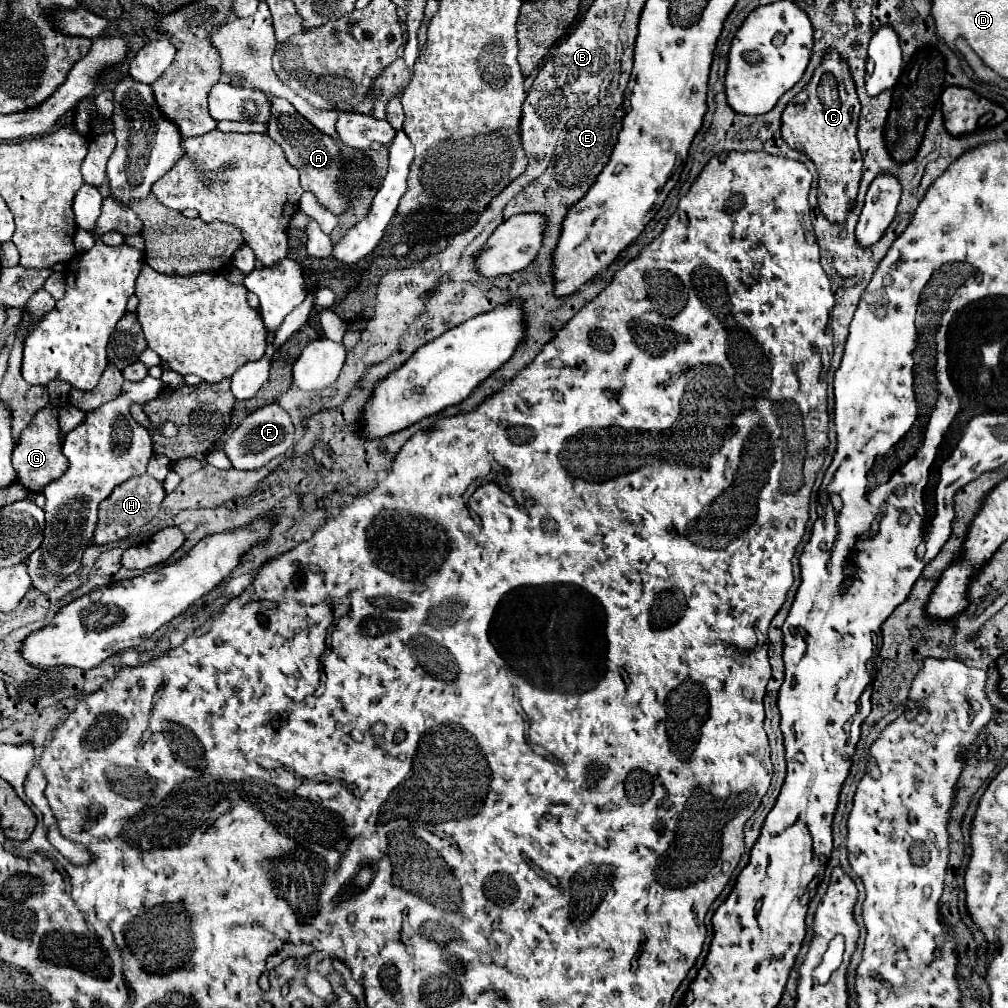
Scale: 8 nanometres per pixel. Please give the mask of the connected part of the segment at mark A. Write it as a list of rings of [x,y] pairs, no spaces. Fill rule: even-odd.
[[[269,97],[269,103],[271,103],[271,117],[267,123],[267,129],[269,129],[267,133],[273,141],[281,145],[281,149],[287,155],[287,161],[299,169],[301,187],[305,191],[315,193],[317,201],[323,207],[327,207],[331,213],[341,215],[349,207],[349,201],[339,193],[339,187],[337,187],[337,173],[341,169],[337,141],[313,129],[313,125],[309,125],[309,121],[305,121],[305,117],[301,117],[293,109],[293,105],[289,105],[289,101],[279,97]]]

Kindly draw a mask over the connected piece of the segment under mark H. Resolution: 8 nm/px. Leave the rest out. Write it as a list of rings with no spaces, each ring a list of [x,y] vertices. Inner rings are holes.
[[[151,475],[131,477],[123,485],[115,487],[111,497],[105,499],[99,505],[99,523],[97,523],[95,537],[93,537],[95,543],[105,545],[105,543],[111,543],[111,541],[119,541],[119,539],[127,537],[131,531],[135,531],[135,529],[143,527],[145,523],[149,523],[157,515],[163,497],[165,497],[163,481],[157,481]]]

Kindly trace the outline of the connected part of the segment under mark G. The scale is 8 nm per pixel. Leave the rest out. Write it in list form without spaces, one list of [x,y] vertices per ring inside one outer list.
[[[51,405],[35,413],[33,421],[27,425],[27,429],[17,439],[17,447],[13,451],[13,467],[19,473],[21,485],[25,485],[31,491],[43,491],[43,487],[49,481],[59,479],[67,471],[67,459],[61,453],[61,443],[59,443],[57,411]]]

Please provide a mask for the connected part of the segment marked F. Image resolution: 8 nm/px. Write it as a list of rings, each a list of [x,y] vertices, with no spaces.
[[[269,403],[265,407],[259,407],[251,415],[247,415],[241,421],[241,425],[233,431],[233,435],[223,443],[221,449],[229,457],[229,461],[235,469],[241,469],[241,471],[261,469],[273,457],[283,455],[283,453],[289,451],[289,447],[295,441],[293,435],[295,435],[295,427],[289,419],[289,413],[285,413],[285,409],[281,409],[277,403]]]

